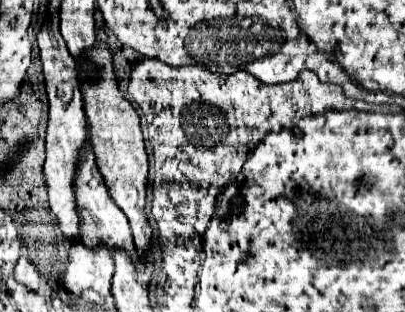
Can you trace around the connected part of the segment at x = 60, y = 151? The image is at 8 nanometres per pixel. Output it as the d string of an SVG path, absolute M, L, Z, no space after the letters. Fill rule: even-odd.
M43 27L37 35L37 43L41 49L43 75L47 83L47 95L49 95L49 125L45 137L47 159L45 159L43 175L49 191L49 205L57 217L63 237L65 241L75 243L81 241L81 233L79 233L81 219L77 215L77 203L73 195L73 171L77 171L77 159L81 159L81 147L87 143L87 119L83 109L83 97L81 97L75 59L65 47L59 27Z

